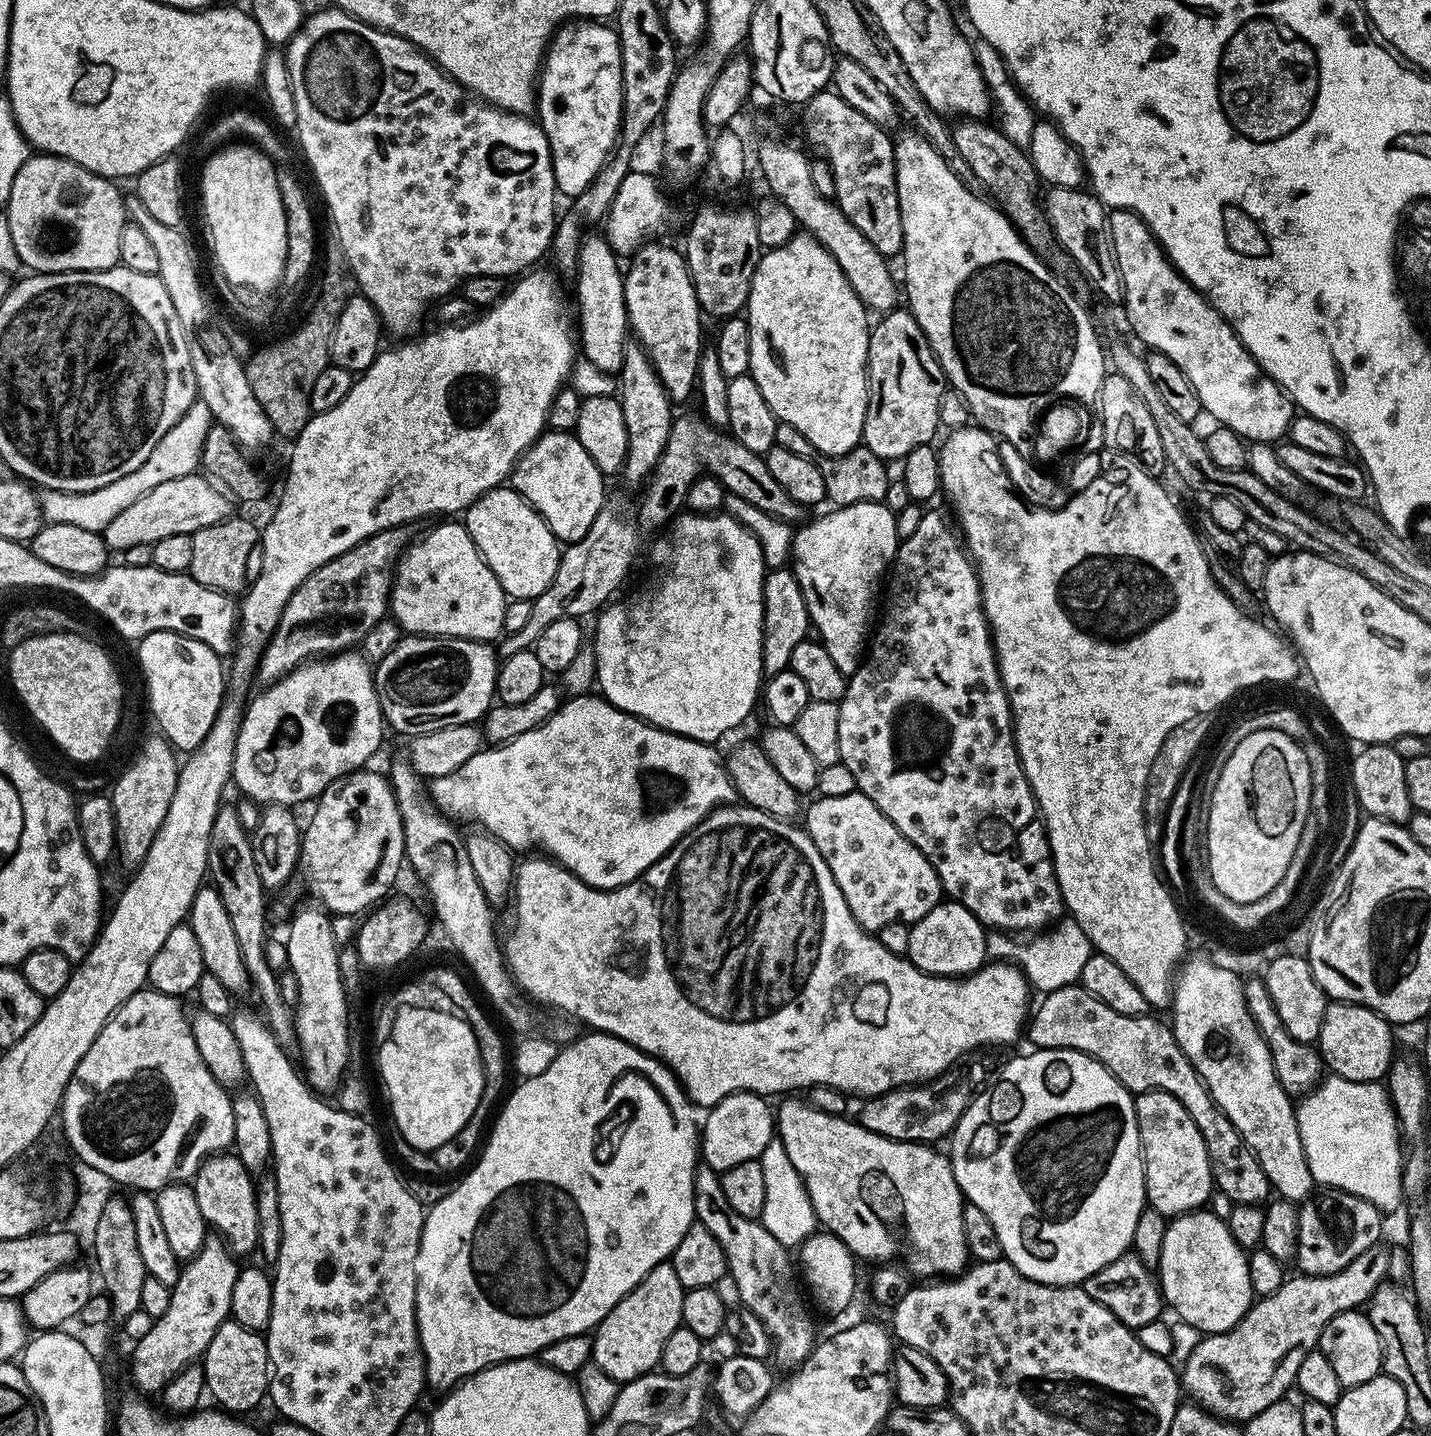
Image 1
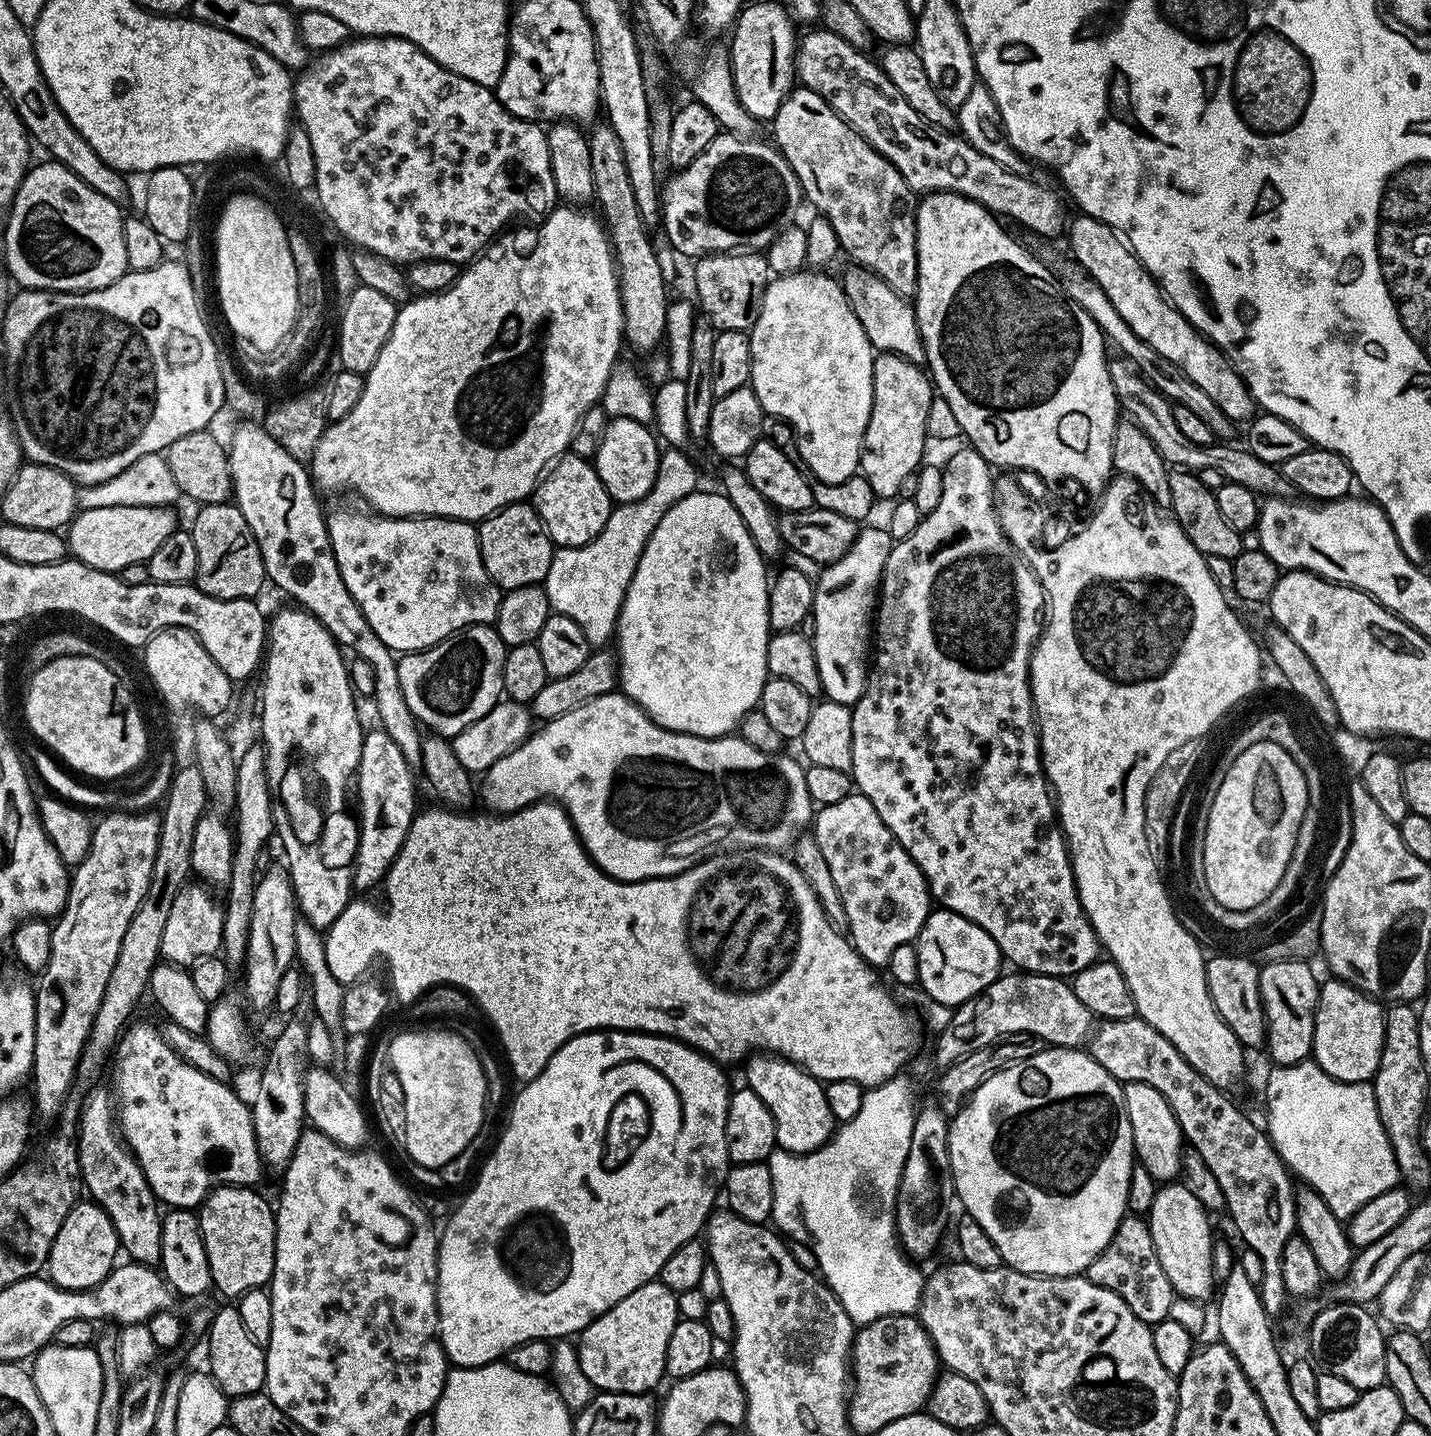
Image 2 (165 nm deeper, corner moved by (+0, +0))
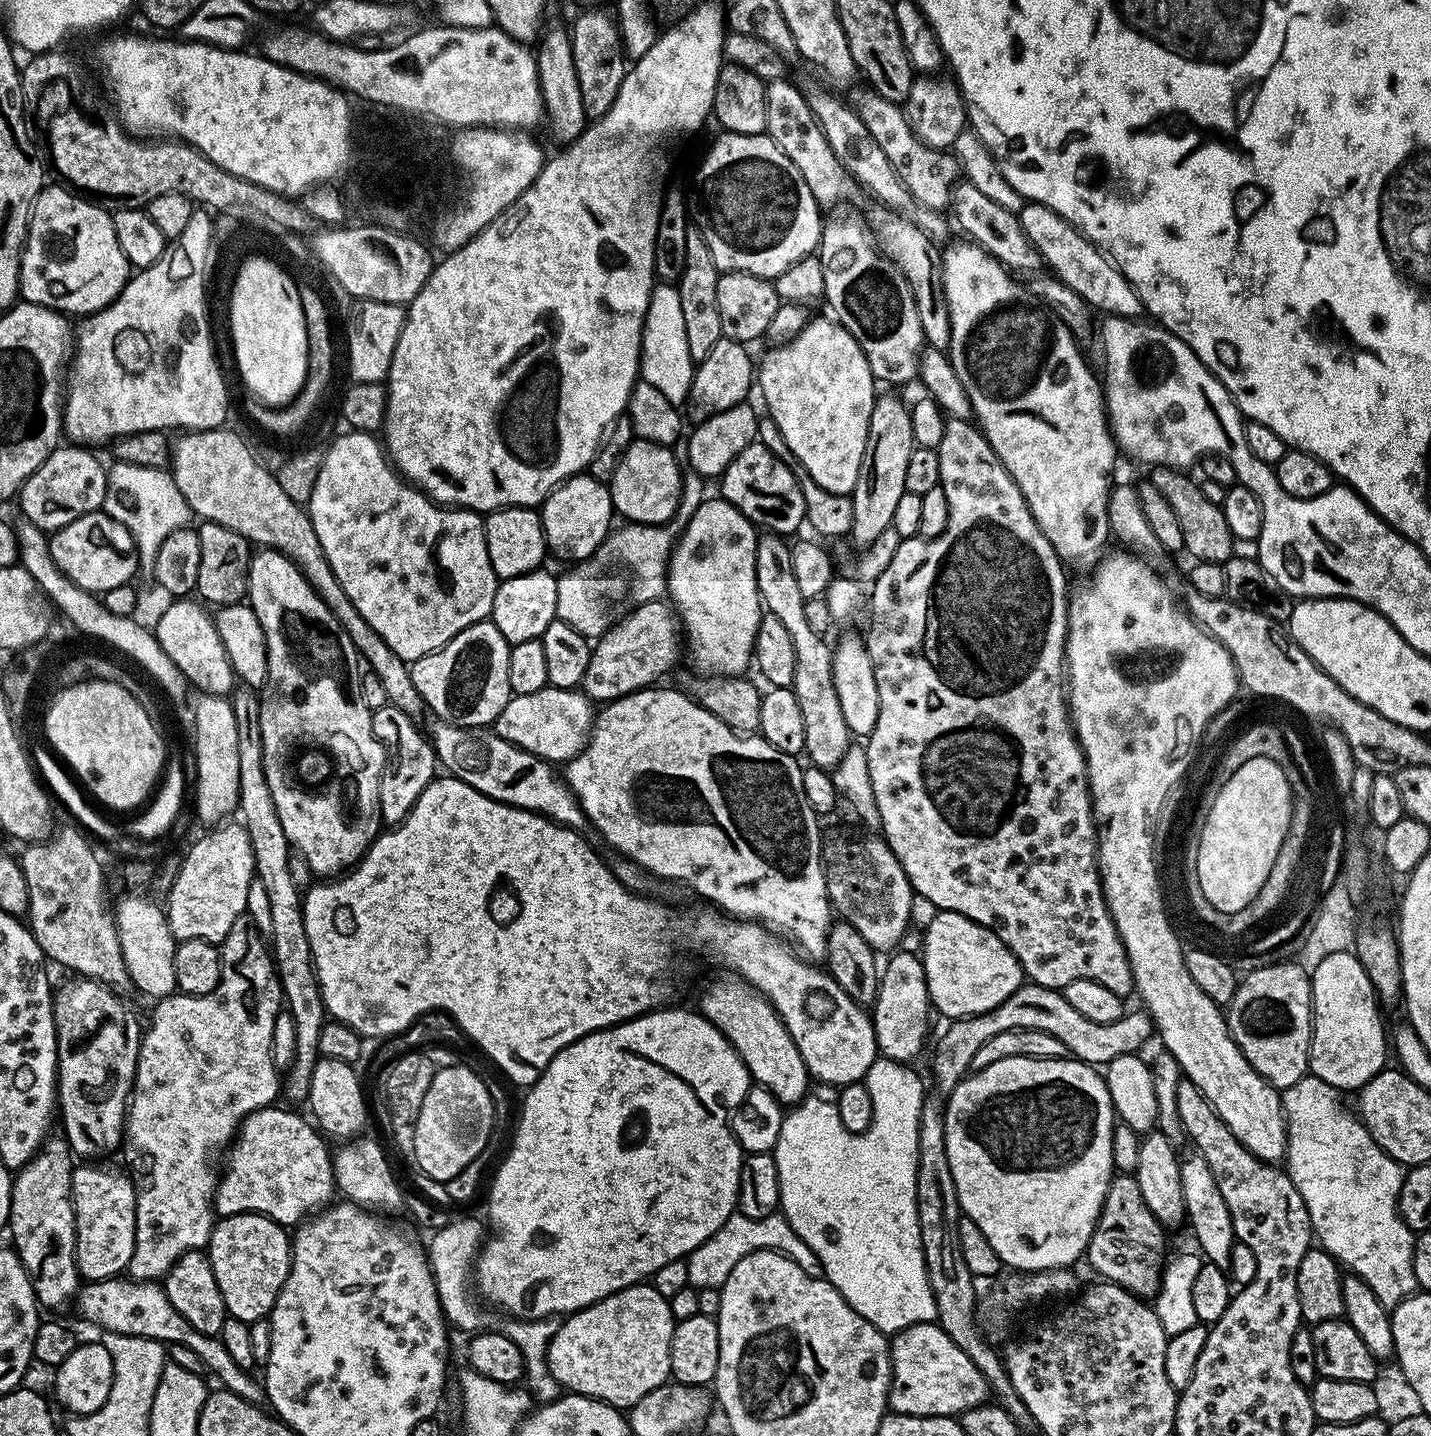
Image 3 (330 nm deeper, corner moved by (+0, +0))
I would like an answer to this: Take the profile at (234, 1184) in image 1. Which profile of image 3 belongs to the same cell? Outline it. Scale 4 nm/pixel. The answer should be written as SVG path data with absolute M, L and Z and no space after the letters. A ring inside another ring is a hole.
M257 1212L217 1219L212 1225L206 1255L212 1263L214 1278L218 1278L218 1290L222 1290L225 1313L233 1320L245 1320L249 1326L271 1313L286 1278L292 1273L289 1229Z

